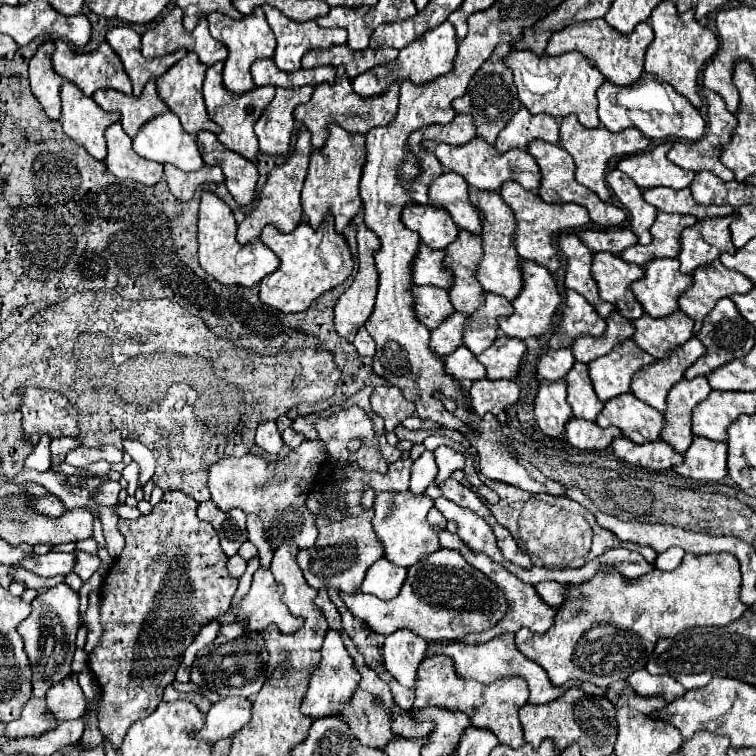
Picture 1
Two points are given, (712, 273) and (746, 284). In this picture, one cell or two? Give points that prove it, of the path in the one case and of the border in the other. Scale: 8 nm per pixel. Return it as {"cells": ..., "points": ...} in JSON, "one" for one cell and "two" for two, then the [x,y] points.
{"cells":"one","points":[[737,278]]}

